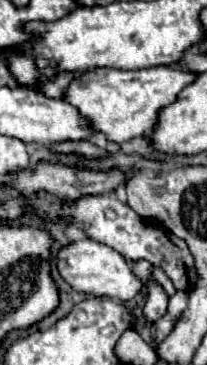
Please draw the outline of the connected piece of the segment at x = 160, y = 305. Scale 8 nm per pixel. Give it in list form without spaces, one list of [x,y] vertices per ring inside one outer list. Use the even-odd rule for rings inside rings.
[[[150,278],[150,282],[148,282],[148,302],[144,304],[144,310],[142,310],[146,322],[154,322],[154,320],[162,318],[164,312],[166,312],[166,306],[168,306],[168,296],[160,288],[160,284],[156,284]]]

